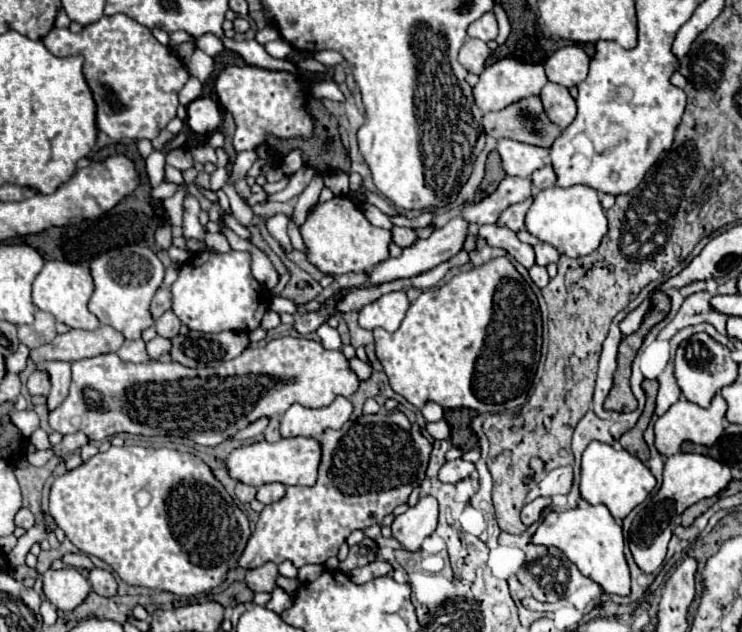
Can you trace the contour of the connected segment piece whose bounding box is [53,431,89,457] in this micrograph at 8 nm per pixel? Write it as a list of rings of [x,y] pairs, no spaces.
[[[81,431],[75,433],[75,435],[65,435],[63,441],[53,447],[53,453],[55,453],[57,457],[63,457],[63,455],[67,455],[67,453],[73,453],[73,451],[81,449],[81,447],[87,445],[87,443],[89,443],[89,439],[87,439]]]

